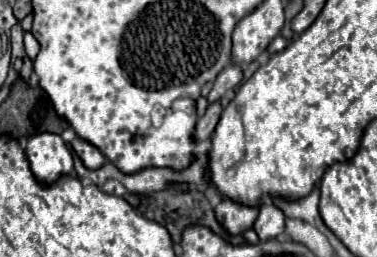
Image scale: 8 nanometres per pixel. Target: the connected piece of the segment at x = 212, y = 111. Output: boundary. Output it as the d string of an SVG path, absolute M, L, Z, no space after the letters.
M219 101L209 103L207 113L197 121L197 127L195 127L195 139L197 139L197 141L203 141L203 139L207 139L207 137L211 137L211 135L213 135L213 131L215 131L215 125L217 125L217 121L219 121L221 111L223 111L223 107L221 107L221 103L219 103Z

